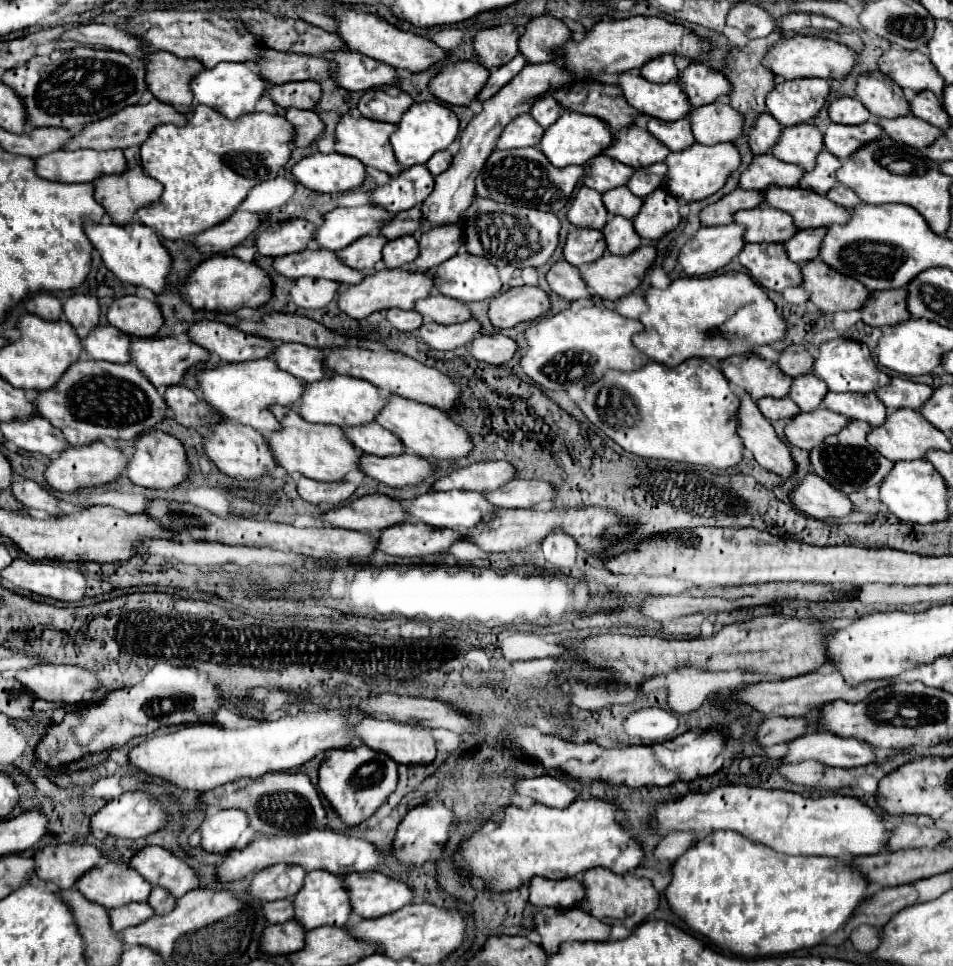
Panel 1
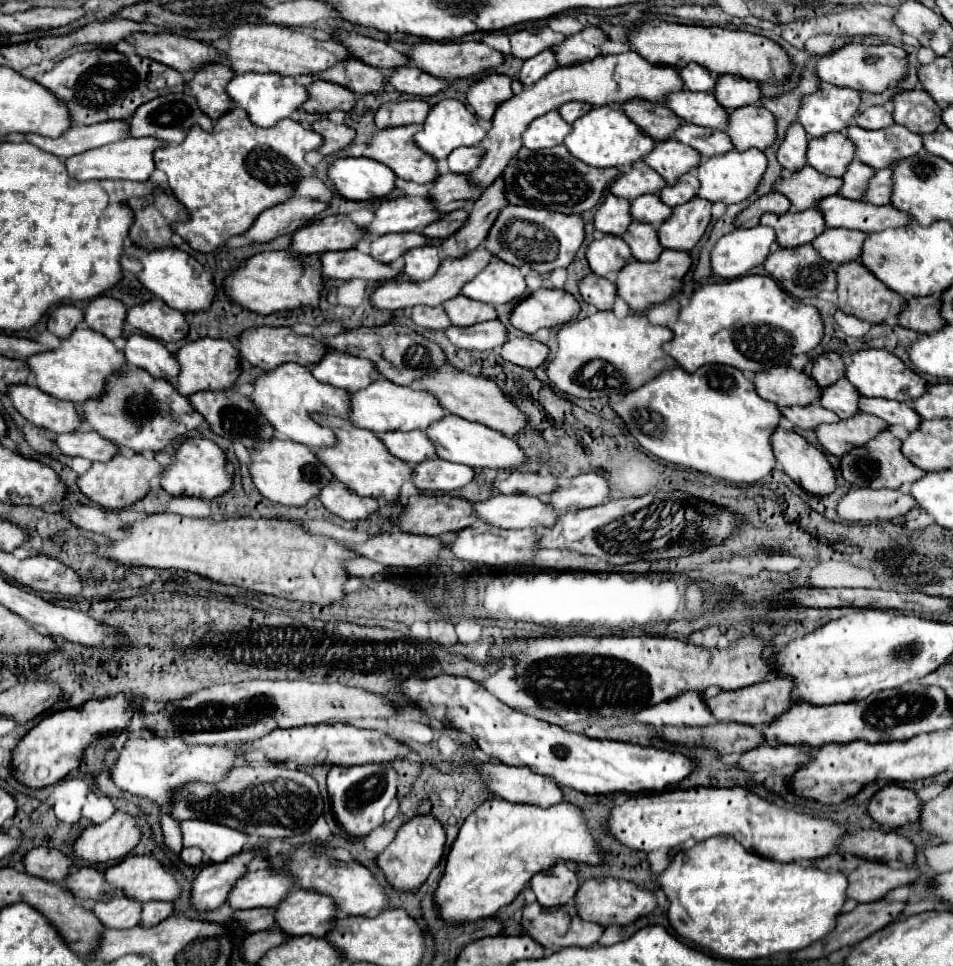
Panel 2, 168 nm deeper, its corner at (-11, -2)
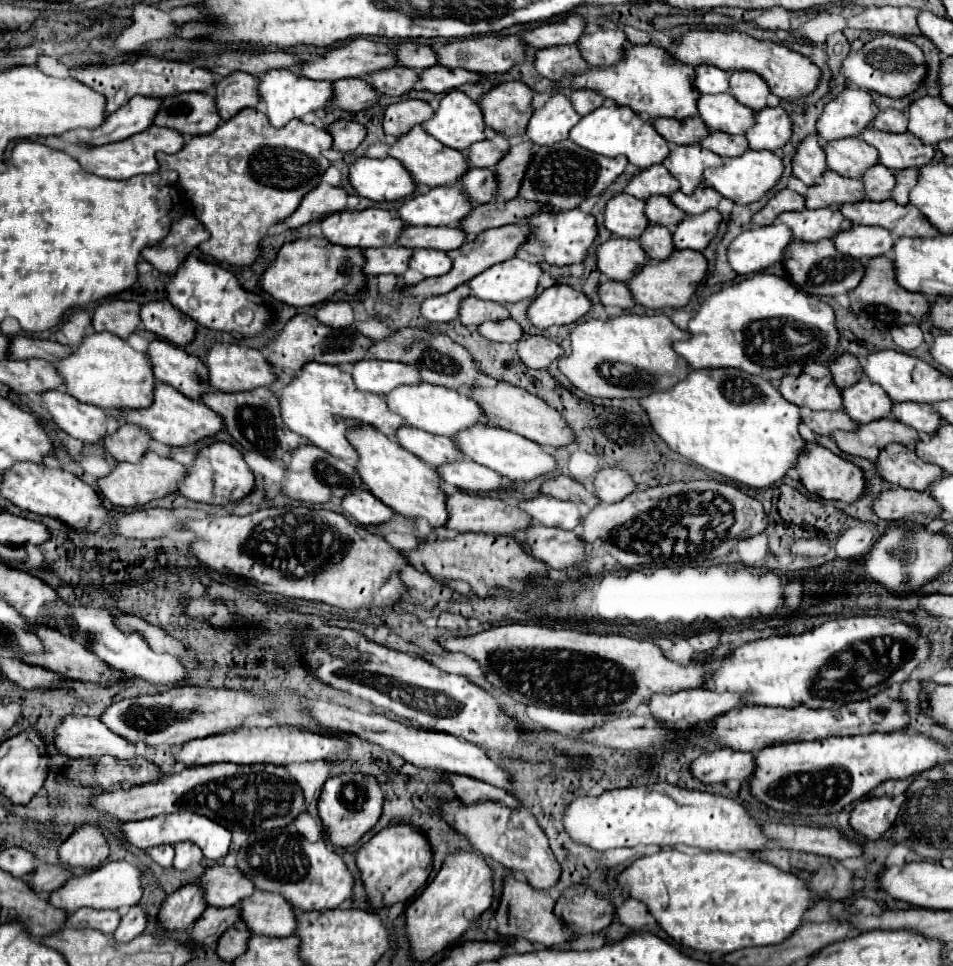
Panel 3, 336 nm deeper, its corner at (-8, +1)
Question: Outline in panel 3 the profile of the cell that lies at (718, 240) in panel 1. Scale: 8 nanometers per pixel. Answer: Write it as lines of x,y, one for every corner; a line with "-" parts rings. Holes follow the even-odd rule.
780,222
772,226
762,226
762,228
752,228
748,232
742,232
728,248
728,262
738,274
756,274
758,270
764,270
784,258
786,246
792,242
792,230

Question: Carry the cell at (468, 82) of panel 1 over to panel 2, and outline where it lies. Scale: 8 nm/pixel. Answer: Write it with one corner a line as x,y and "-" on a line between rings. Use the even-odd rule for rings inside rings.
489,73
481,79
475,79
469,89
465,91
465,101
473,111
481,117
491,121
499,103
513,97
511,91
511,77
501,73

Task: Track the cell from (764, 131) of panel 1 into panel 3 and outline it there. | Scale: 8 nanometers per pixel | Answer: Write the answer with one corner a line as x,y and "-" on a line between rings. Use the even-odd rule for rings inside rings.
810,136
806,144
798,146
798,152
792,162
792,170
794,176
800,178
806,186
814,186
816,180
822,178
822,174
828,170
824,148
818,144
816,136

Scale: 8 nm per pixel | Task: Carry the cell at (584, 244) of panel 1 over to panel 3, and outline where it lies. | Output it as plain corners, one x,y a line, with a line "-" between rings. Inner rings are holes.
612,238
598,248
598,268
612,280
628,282
630,276
648,262
650,258
638,240

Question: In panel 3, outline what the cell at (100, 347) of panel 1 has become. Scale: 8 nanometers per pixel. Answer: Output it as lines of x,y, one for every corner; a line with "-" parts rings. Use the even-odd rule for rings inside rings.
154,340
148,358
154,366
156,382
164,382
188,398
202,398
210,392
206,364
200,358
186,354
182,348
166,340

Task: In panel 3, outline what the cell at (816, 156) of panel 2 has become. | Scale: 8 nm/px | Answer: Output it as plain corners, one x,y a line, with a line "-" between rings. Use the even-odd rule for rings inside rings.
842,138
824,146
828,168
846,178
862,180
864,172
878,164
878,150
862,138

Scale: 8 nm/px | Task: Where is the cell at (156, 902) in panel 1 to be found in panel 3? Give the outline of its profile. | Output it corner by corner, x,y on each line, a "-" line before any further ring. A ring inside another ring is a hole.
132,906
132,908
128,908
126,914
122,916
120,926
118,926
116,932
114,932
114,936
116,936
114,940
116,940
116,942
130,942
130,940
134,940
136,936
142,934
144,926
146,926
146,916
144,916
144,912
140,910
140,906

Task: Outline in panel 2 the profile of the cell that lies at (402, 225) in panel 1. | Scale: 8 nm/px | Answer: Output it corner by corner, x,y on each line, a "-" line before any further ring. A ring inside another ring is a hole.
457,209
457,211
445,213
445,215
441,215
437,221
433,221
431,225
427,225
427,227
423,229
423,235
425,235
427,239
445,239
445,237
451,235
457,227
461,227
465,215
467,215
465,209

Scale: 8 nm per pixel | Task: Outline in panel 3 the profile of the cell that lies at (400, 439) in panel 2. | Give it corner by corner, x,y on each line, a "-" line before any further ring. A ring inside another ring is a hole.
404,426
398,430
398,440
402,448
410,450
412,454
416,454
418,458
422,458
426,464
434,468
440,468
464,456
452,438
430,434
426,430
418,430
410,426

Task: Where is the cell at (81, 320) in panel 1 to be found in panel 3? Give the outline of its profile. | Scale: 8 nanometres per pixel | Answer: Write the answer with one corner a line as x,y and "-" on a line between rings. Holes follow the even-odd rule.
124,300
104,302
94,310
92,326
96,332
112,332
126,340
140,326
140,304

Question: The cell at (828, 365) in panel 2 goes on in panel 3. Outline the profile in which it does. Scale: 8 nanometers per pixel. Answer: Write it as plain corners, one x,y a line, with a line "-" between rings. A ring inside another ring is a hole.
852,354
840,356
836,362
830,364
830,370
832,370
834,382
838,384
840,390
850,388
850,386
858,384
864,378
864,370
860,366
860,360
856,356
852,356

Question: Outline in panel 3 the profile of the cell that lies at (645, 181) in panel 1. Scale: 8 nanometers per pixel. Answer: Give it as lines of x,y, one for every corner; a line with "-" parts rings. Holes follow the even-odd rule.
702,184
702,186
698,186
698,190
694,192
694,196
688,196
688,194
684,194
684,192
678,190
678,192
674,192
674,194
670,196
670,200
672,200
680,210
684,210
686,214
700,214
700,212
706,212
706,210
716,208
716,206
720,204
722,196
720,196
714,188

